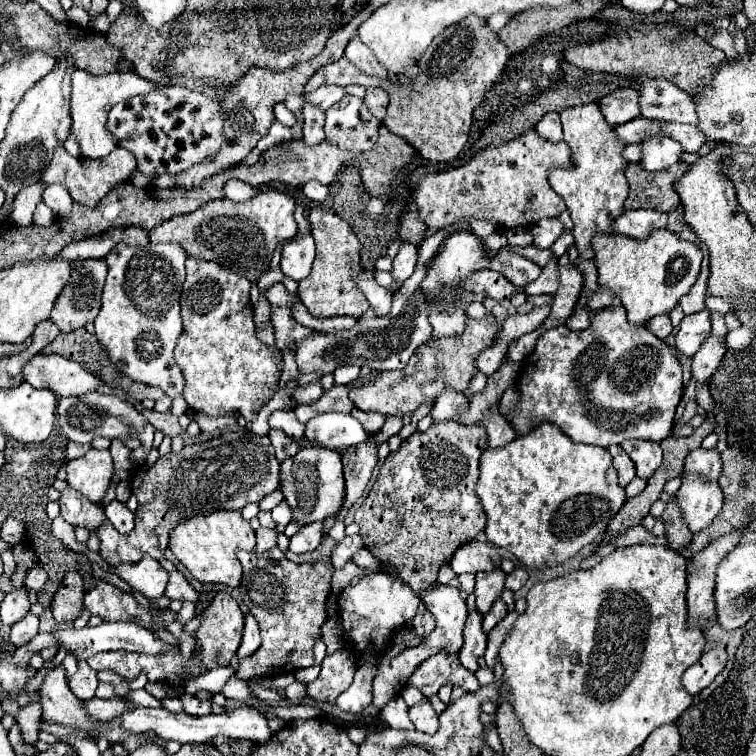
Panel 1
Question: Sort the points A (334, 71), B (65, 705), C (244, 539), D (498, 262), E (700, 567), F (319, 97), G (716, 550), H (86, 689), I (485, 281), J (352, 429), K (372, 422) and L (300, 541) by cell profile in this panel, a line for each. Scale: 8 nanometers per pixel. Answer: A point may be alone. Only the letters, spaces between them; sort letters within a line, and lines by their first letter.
A
B
C
D
E G
F
H
I
J
K
L

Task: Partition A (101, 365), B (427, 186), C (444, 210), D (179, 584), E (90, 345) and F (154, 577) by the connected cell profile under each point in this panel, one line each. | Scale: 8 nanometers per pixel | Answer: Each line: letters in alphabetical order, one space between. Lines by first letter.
A E
B C
D
F

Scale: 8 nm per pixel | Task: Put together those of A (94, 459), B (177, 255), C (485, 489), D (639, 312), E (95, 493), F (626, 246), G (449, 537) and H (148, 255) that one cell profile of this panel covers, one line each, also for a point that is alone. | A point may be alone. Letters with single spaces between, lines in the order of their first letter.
A E
B H
C
D F
G

